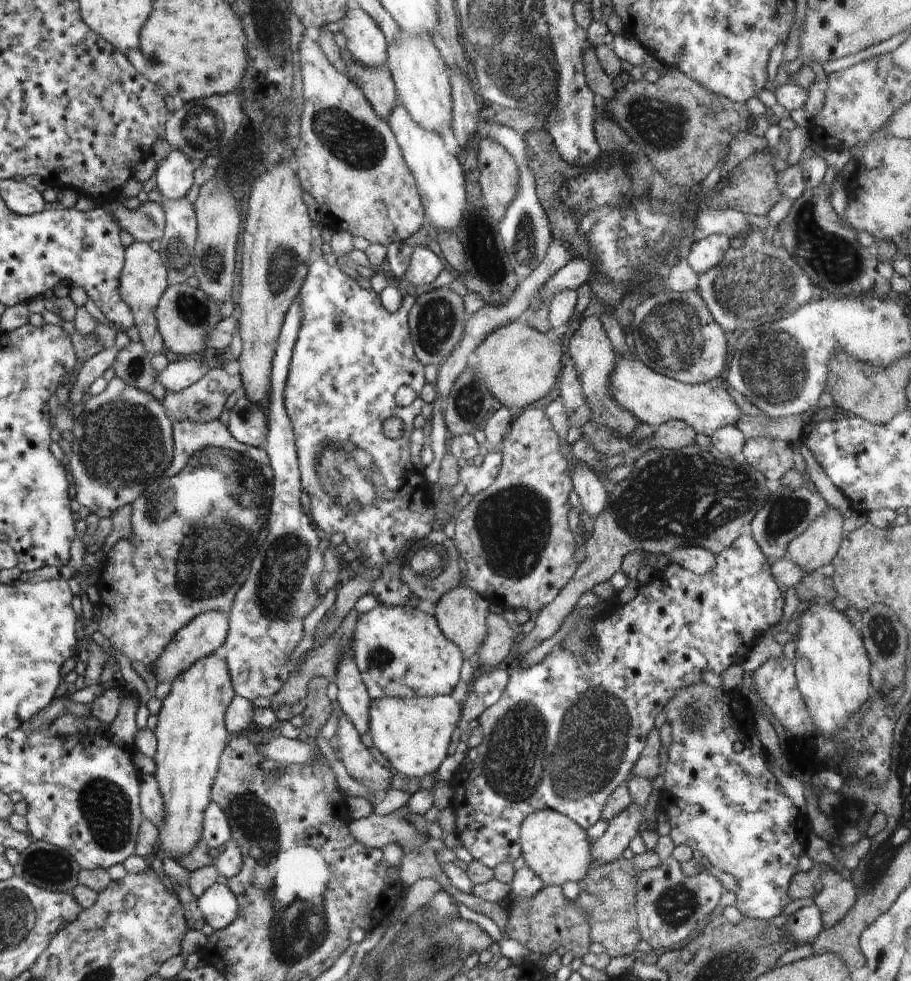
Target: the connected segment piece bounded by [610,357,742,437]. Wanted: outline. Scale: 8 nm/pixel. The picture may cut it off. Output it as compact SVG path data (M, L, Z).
M620 357L617 359L611 376L610 388L612 396L622 408L631 412L638 418L640 423L646 423L654 429L670 419L680 419L686 424L689 424L695 430L696 434L704 433L710 437L718 427L730 424L735 425L735 422L742 414L722 381L712 381L695 385L683 383L669 376L654 372L654 370L648 368L642 361L628 357Z

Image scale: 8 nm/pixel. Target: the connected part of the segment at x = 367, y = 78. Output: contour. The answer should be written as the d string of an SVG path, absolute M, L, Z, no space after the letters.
M351 60L346 76L364 93L374 112L387 122L392 109L400 104L388 66L365 67Z

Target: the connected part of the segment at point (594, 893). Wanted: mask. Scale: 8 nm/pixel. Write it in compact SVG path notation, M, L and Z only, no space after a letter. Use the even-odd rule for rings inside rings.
M654 851L634 855L631 859L620 857L609 863L593 859L588 874L578 882L581 890L574 902L577 910L582 908L591 916L591 942L600 942L611 957L632 955L637 950L636 944L641 940L635 897L637 878L641 872L656 868L661 861Z

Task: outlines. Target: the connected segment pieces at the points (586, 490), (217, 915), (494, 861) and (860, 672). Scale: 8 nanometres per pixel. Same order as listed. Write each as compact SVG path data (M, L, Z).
M578 462L571 469L571 477L573 490L580 497L583 512L596 518L608 504L607 484L585 462Z
M217 882L197 898L197 905L205 922L215 931L226 928L236 918L238 910L236 896L228 885Z
M744 531L728 548L715 554L715 567L709 573L697 575L695 572L682 568L679 564L670 562L668 568L662 573L652 576L648 584L640 584L638 596L629 603L620 606L604 620L589 622L590 634L585 639L582 633L579 638L571 640L575 649L562 645L556 646L546 657L532 666L519 665L522 657L509 662L509 679L506 688L502 691L496 704L489 706L478 718L479 726L483 730L483 739L476 748L468 749L462 761L460 770L451 781L456 802L456 824L454 833L461 840L474 860L480 861L484 866L493 869L500 862L514 862L521 856L519 828L529 814L538 809L550 809L576 822L583 829L589 829L600 820L600 813L606 804L606 799L617 786L625 784L631 777L632 767L636 764L640 753L646 744L648 733L654 728L656 715L664 710L666 704L677 696L679 691L698 682L704 682L700 673L702 670L713 670L722 674L731 664L741 665L748 656L752 647L763 638L770 628L776 626L784 616L785 598L782 596L779 584L775 581L771 571L771 562L755 543L752 535Z
M821 600L801 614L793 660L797 687L804 697L807 709L815 720L824 738L831 737L846 724L848 717L859 709L871 696L870 667L871 660L867 655L861 631L842 612L832 607L828 601Z

